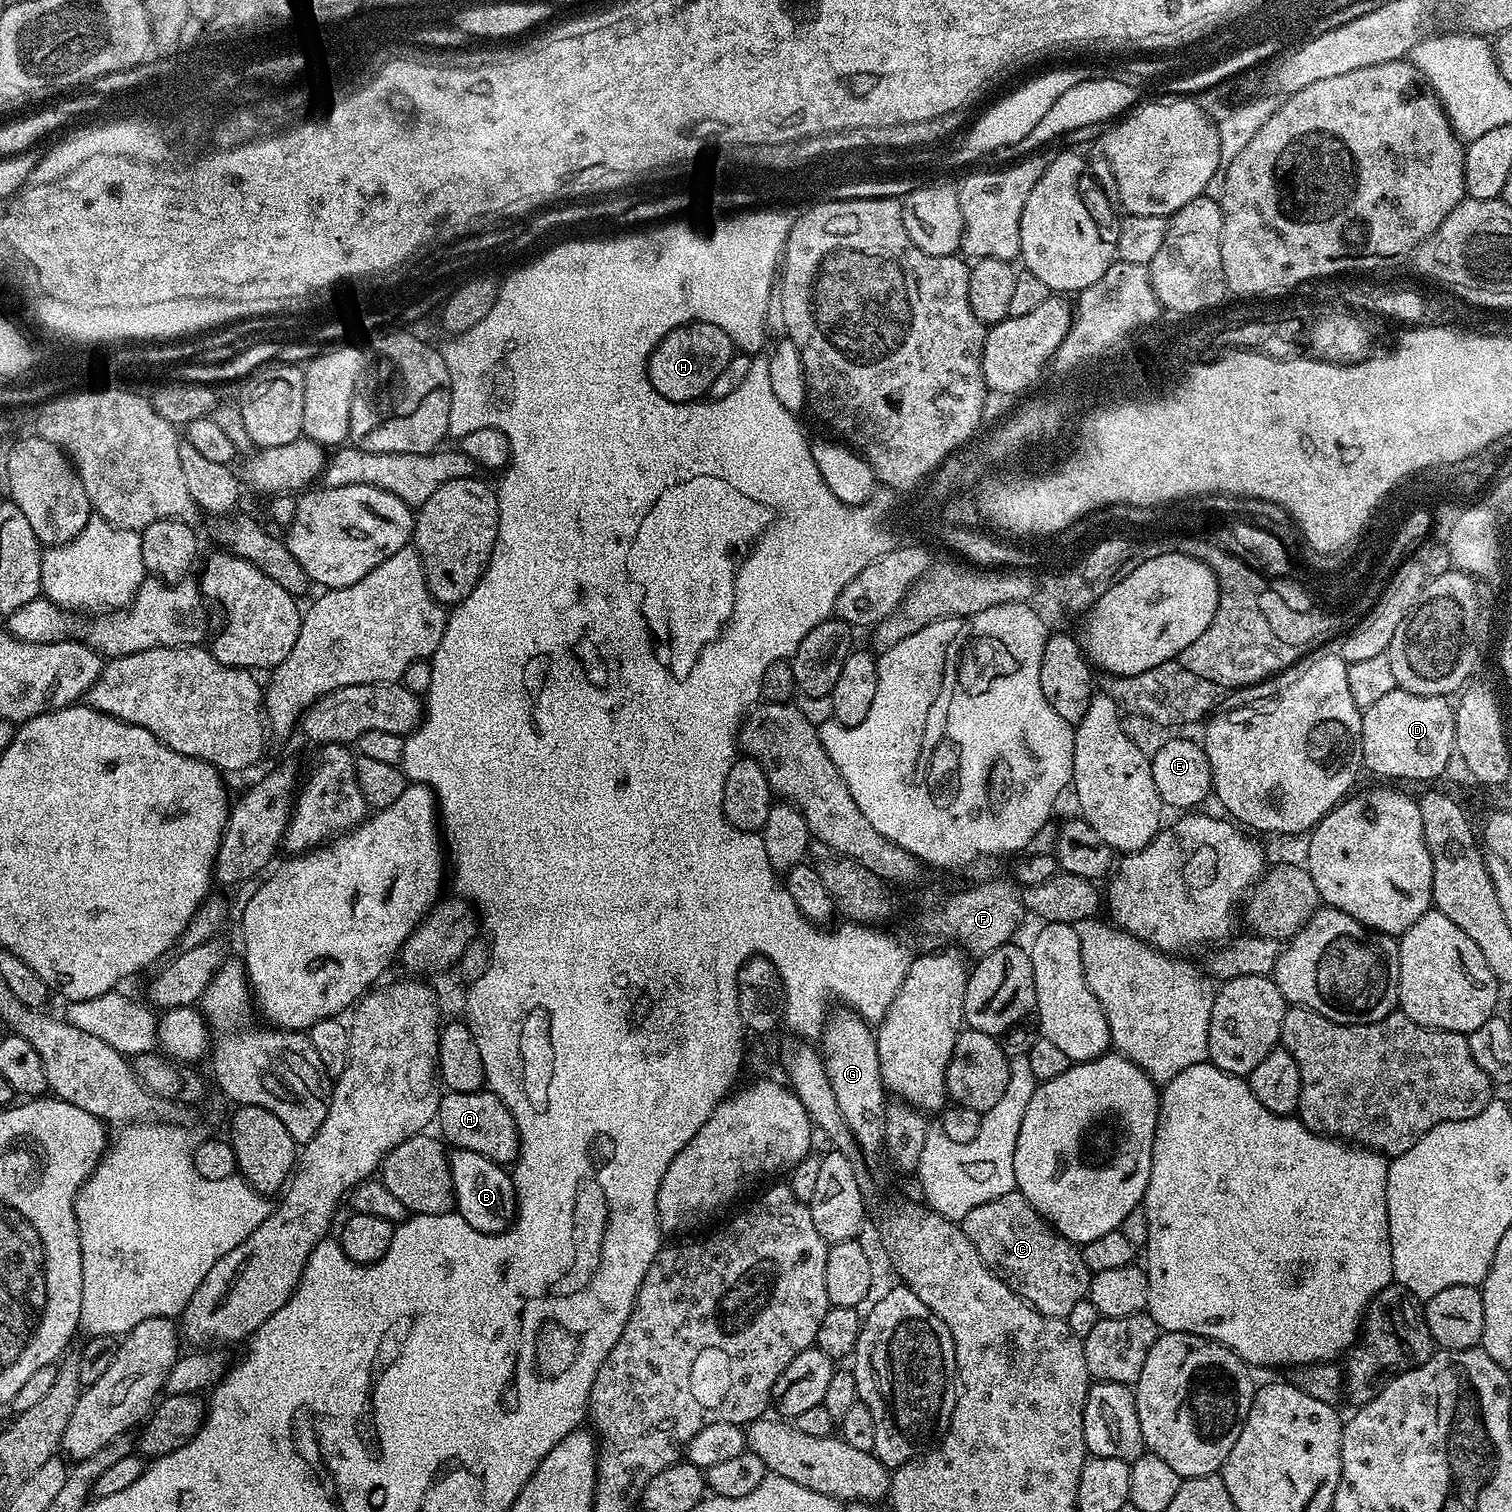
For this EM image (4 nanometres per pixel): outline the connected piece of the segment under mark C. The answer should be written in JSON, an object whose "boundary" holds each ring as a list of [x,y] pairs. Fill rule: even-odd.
{"boundary":[[[1021,1192],[1002,1194],[1002,1198],[974,1206],[962,1227],[984,1265],[1042,1314],[1067,1318],[1070,1309],[1087,1297],[1094,1274],[1086,1266],[1080,1248],[1037,1214]]]}

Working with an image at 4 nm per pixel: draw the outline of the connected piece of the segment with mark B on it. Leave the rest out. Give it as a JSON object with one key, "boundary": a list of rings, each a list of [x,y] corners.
{"boundary":[[[465,1148],[455,1149],[448,1157],[448,1165],[456,1195],[455,1211],[460,1213],[462,1219],[470,1222],[474,1230],[489,1234],[505,1232],[512,1227],[512,1221],[516,1218],[516,1187],[512,1185],[507,1167]]]}

